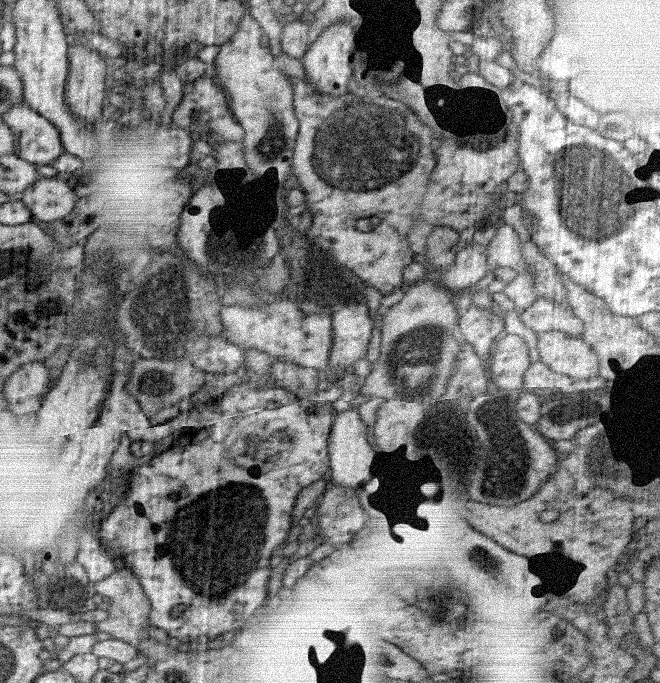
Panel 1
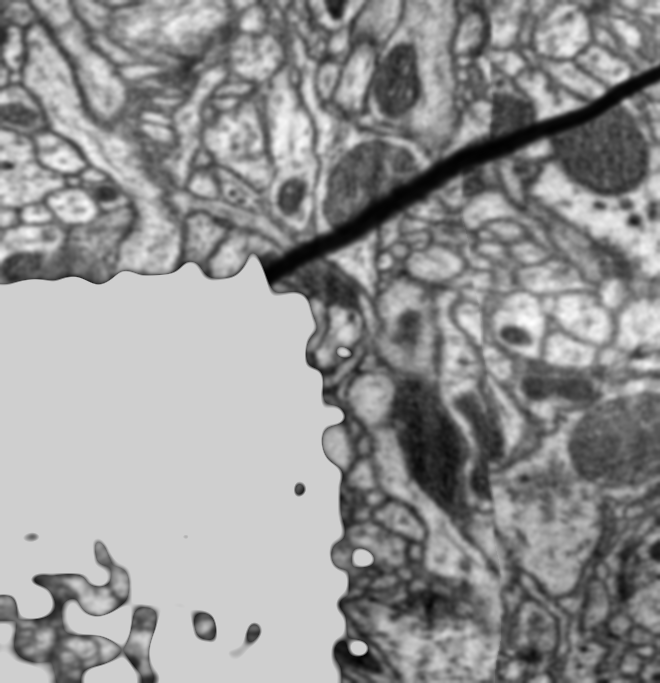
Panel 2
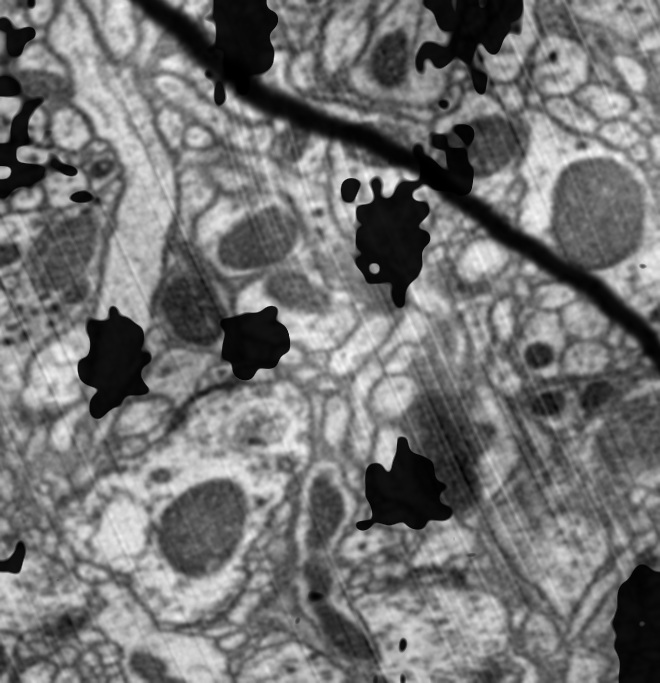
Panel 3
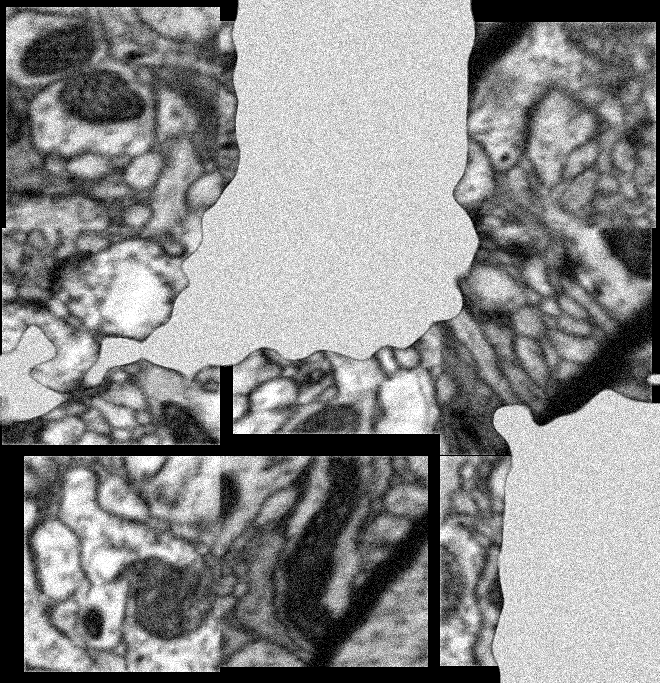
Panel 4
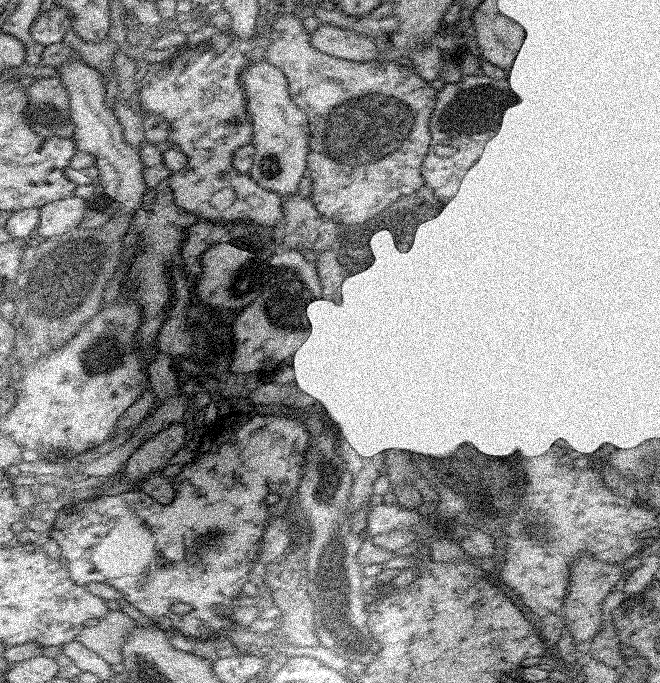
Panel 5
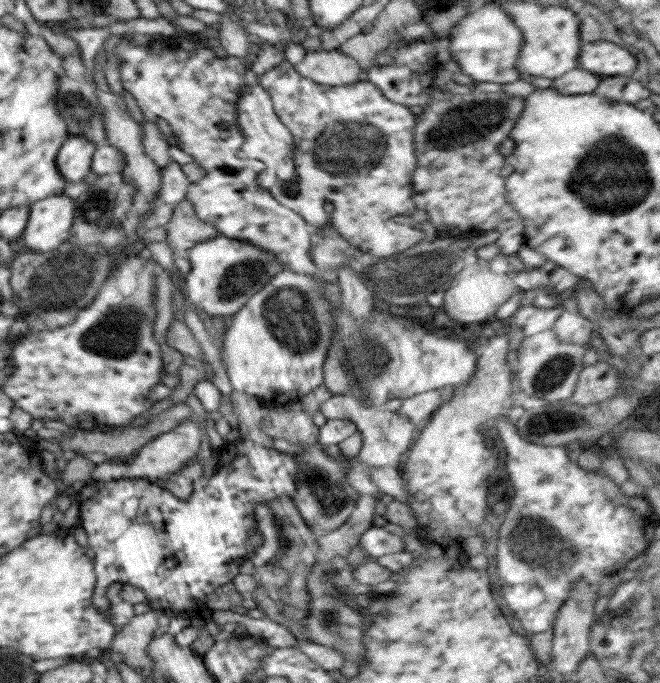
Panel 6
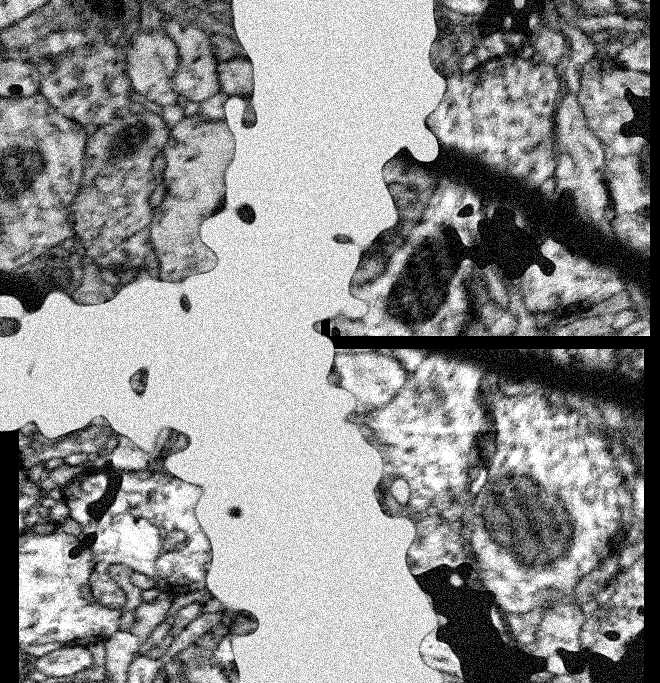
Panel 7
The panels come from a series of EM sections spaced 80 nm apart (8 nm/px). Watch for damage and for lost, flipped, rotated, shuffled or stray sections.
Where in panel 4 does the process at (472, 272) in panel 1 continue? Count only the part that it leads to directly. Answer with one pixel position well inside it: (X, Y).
(487, 287)

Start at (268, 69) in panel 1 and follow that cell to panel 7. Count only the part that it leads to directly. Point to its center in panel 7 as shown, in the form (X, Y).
(580, 199)

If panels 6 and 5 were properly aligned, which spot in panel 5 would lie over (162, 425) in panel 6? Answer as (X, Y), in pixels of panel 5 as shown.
(146, 433)

